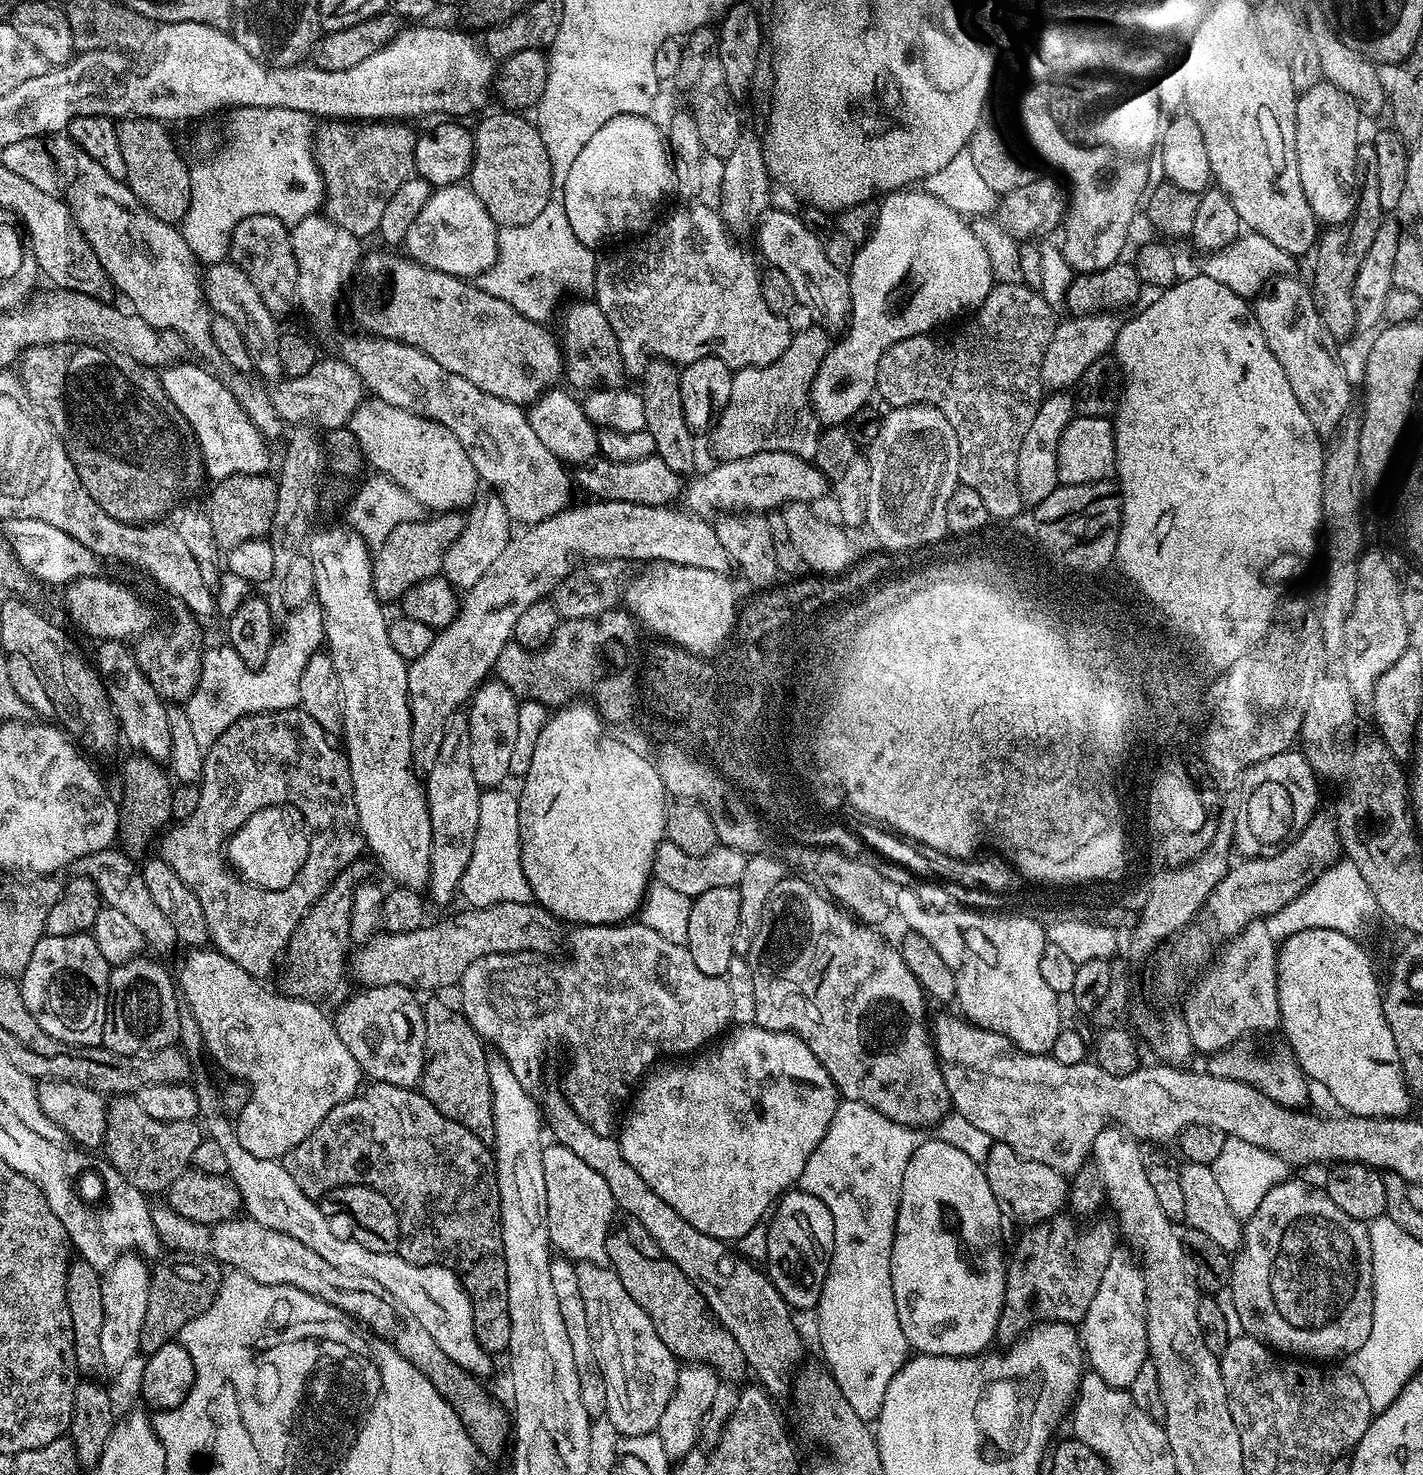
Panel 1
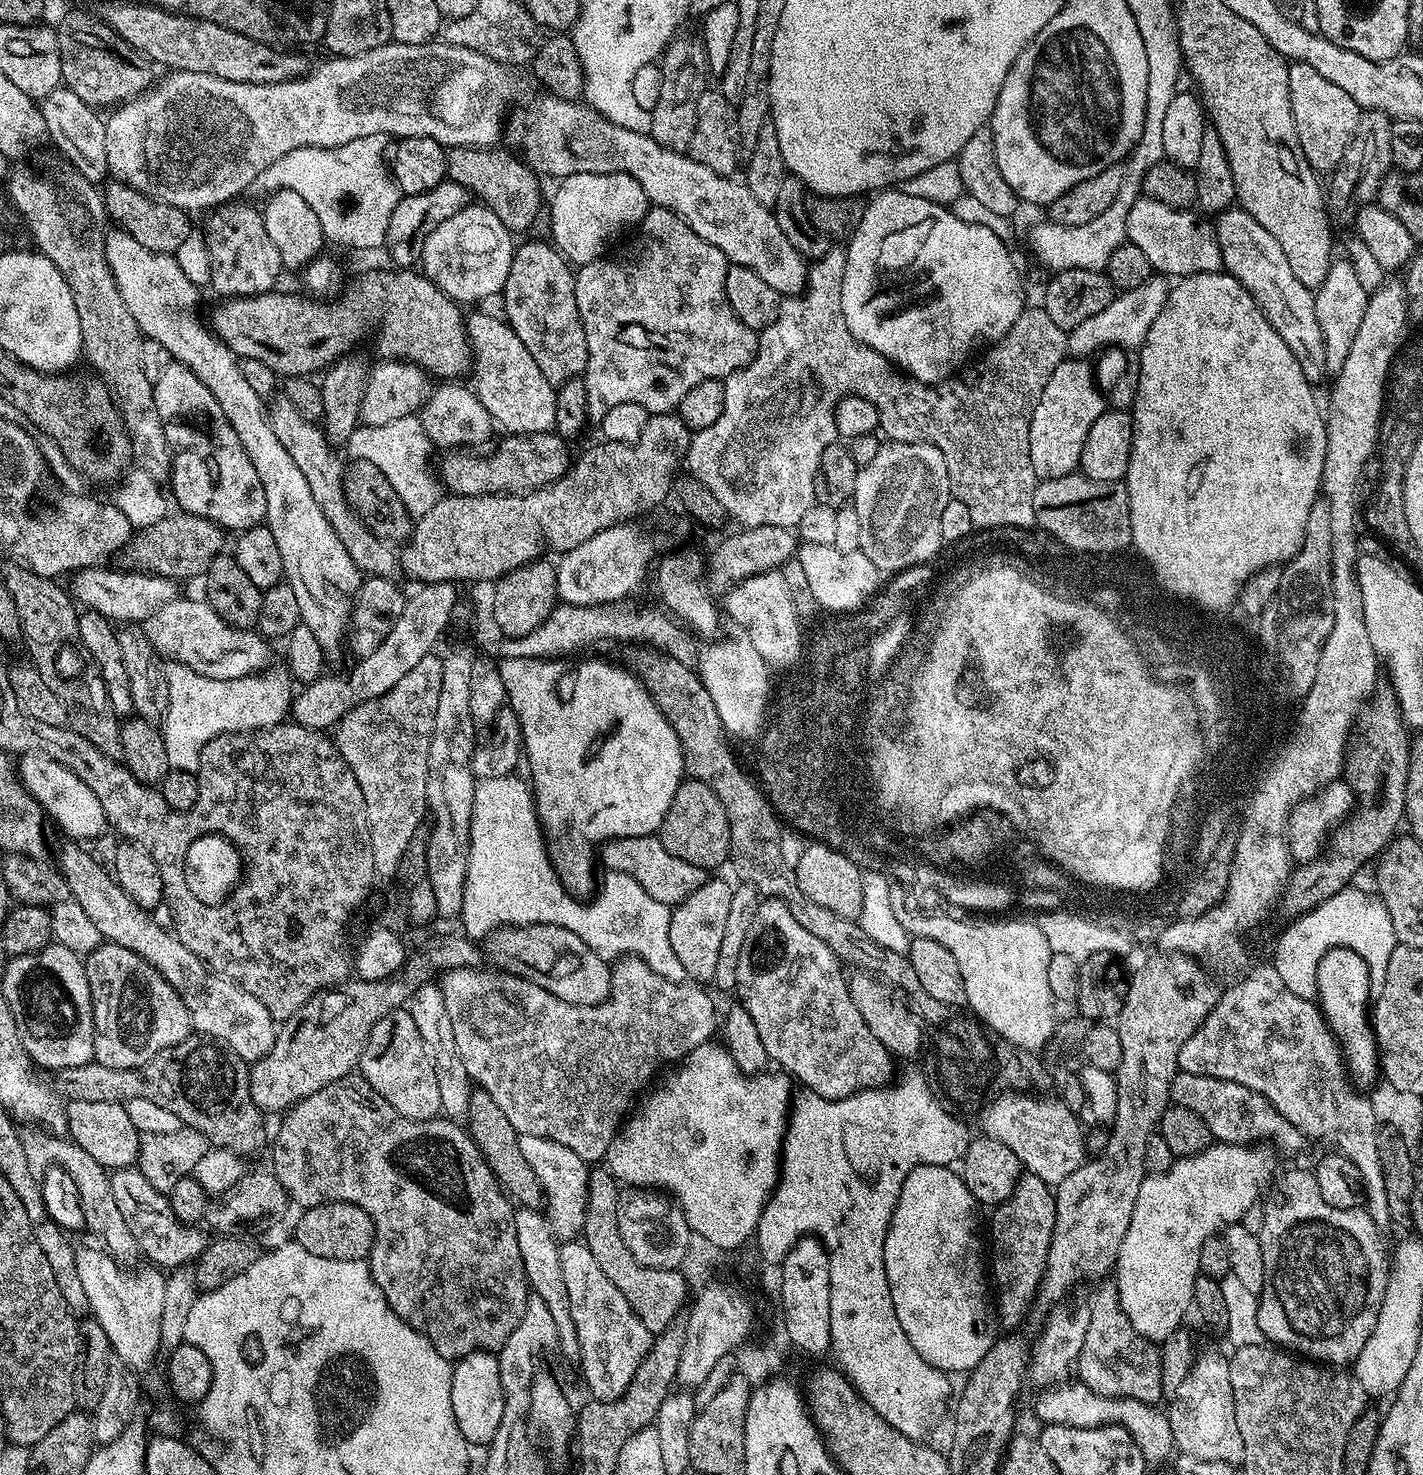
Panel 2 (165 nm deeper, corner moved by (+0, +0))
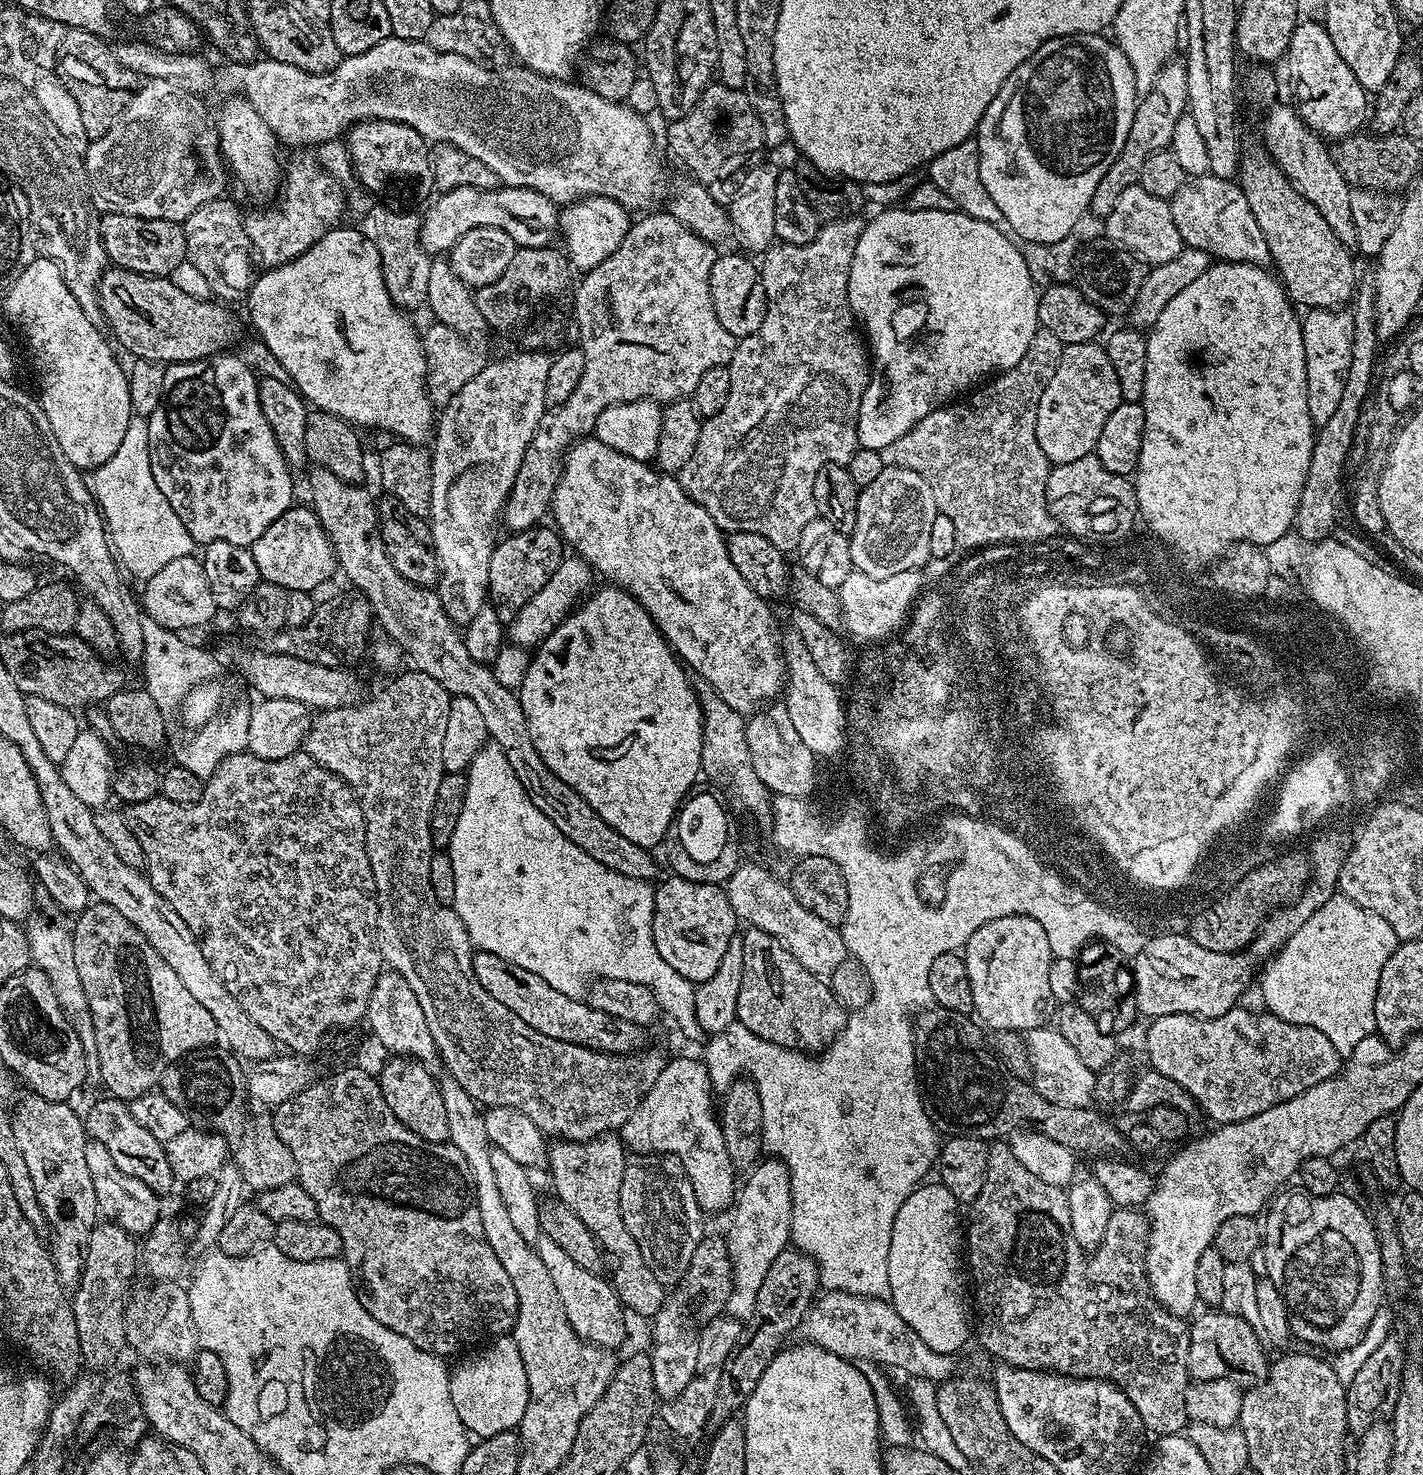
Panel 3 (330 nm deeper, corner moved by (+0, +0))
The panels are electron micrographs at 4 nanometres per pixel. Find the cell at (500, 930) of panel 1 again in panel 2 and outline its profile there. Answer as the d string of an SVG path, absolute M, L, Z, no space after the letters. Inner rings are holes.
M527 924L521 928L498 928L494 932L488 933L482 944L482 952L497 964L495 967L501 973L520 976L523 980L532 980L542 990L554 994L562 1002L570 1002L574 1006L594 1006L601 1004L608 999L612 992L612 970L609 961L602 959L578 934L566 930L562 926L550 926L549 924Z

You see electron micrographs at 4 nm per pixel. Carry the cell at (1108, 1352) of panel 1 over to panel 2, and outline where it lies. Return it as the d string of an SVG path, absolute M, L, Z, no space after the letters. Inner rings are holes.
M1213 1142L1198 1154L1179 1157L1170 1170L1145 1175L1142 1187L1138 1189L1138 1202L1134 1202L1130 1230L1126 1230L1126 1238L1122 1238L1114 1269L1114 1287L1122 1310L1126 1318L1130 1318L1136 1333L1145 1340L1163 1342L1185 1323L1184 1315L1193 1307L1194 1282L1201 1275L1202 1242L1213 1239L1227 1225L1241 1223L1246 1210L1257 1207L1261 1199L1260 1183L1271 1181L1277 1171L1271 1151L1273 1149L1268 1146Z

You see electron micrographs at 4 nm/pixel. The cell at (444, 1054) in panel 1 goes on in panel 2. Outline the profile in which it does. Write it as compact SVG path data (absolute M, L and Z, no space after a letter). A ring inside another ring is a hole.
M483 1090L473 1091L468 1103L466 1124L470 1129L472 1140L484 1155L484 1161L490 1166L496 1180L509 1197L521 1208L543 1209L544 1191L538 1182L538 1174L534 1174L530 1162L526 1162L525 1156L522 1155L521 1135L514 1130L514 1126L510 1126L510 1118L506 1118L506 1114L498 1110L498 1102L494 1102L494 1098L490 1098L490 1094L486 1094Z

